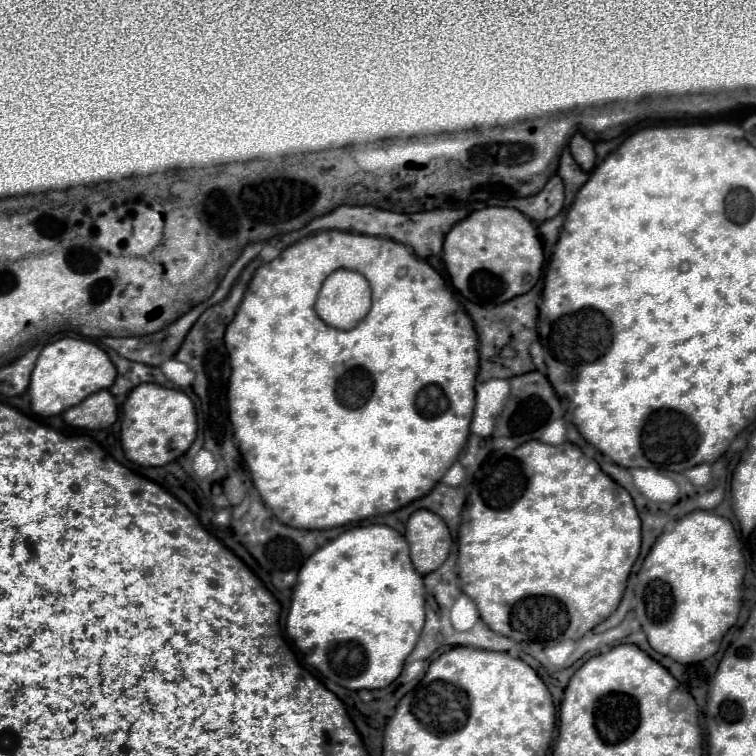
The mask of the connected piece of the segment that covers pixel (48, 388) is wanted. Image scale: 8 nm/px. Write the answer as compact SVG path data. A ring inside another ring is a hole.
M60 338L48 346L38 356L36 368L32 372L32 382L28 388L32 410L38 416L56 416L76 404L80 404L86 396L110 388L116 380L118 372L108 354L98 348L90 340L82 338Z

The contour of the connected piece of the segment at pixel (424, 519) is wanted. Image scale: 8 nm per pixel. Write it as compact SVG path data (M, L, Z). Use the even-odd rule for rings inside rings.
M416 510L406 524L406 540L414 568L424 576L434 572L450 552L450 532L444 520L430 510Z

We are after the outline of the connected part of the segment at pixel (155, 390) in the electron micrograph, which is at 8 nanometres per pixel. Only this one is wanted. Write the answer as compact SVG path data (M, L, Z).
M140 384L128 394L122 406L122 450L128 460L140 466L164 466L182 456L196 438L196 412L182 390L158 384Z

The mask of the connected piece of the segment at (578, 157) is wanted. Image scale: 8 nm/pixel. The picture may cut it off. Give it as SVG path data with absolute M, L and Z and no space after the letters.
M578 132L578 134L572 136L572 140L570 140L570 150L572 150L572 156L574 156L574 160L578 162L578 166L580 166L582 170L590 172L590 170L594 168L594 158L596 158L594 146L592 146L592 142L590 142L584 134Z

